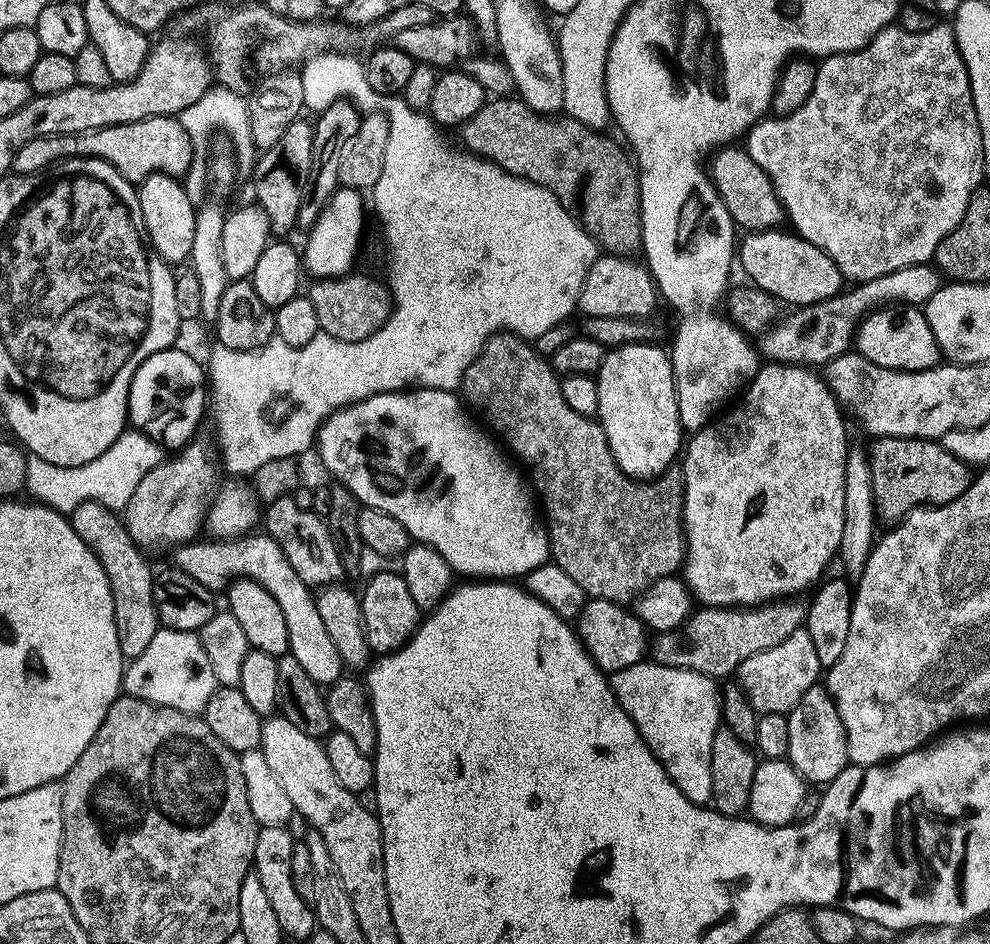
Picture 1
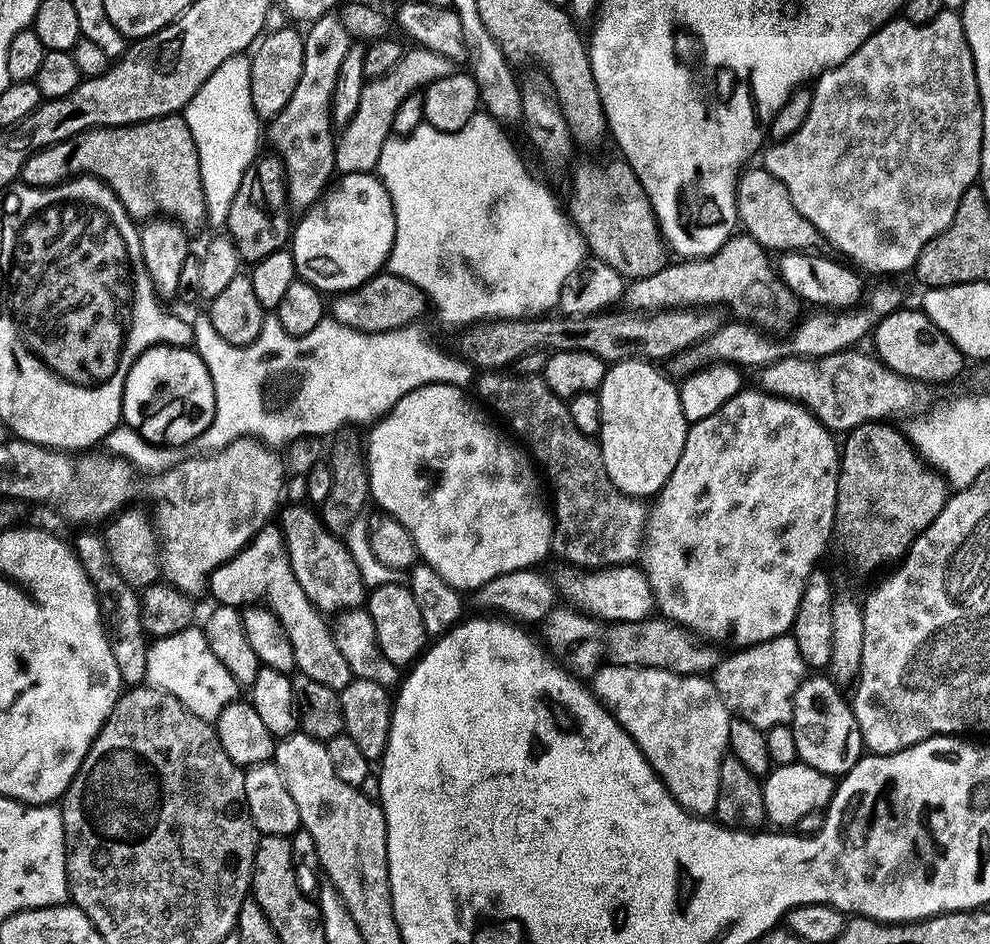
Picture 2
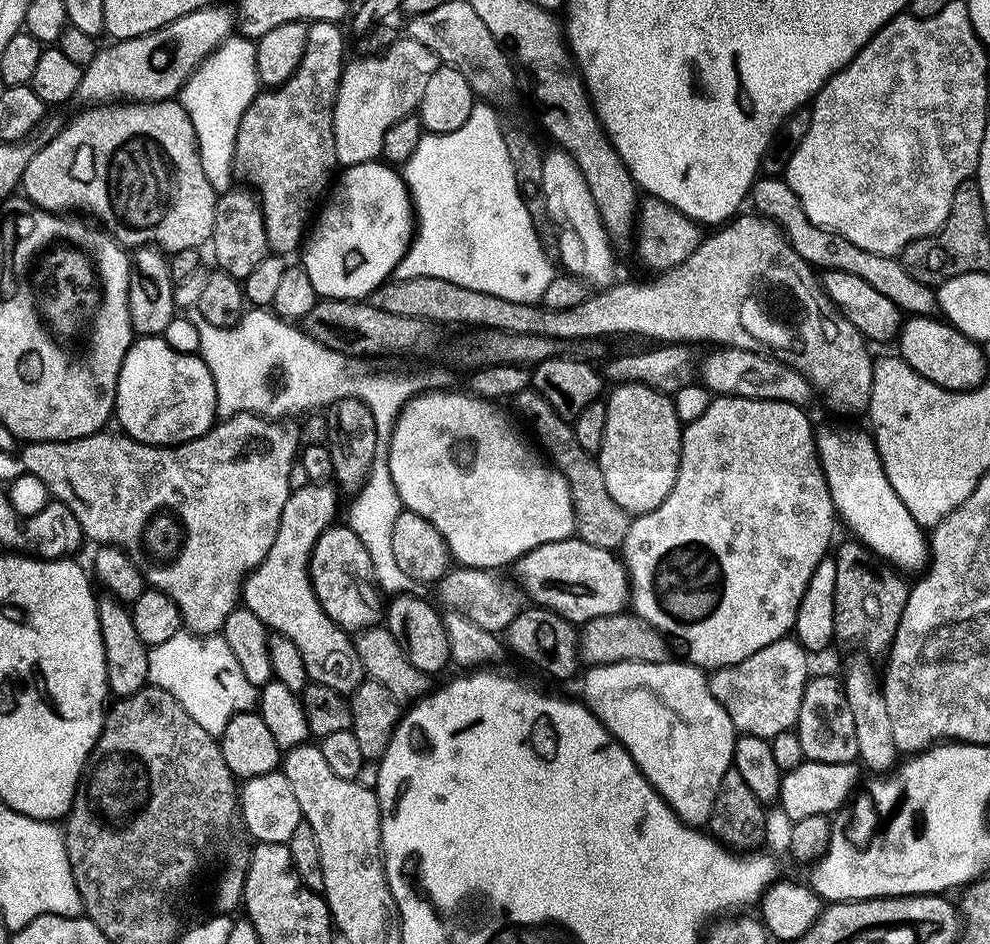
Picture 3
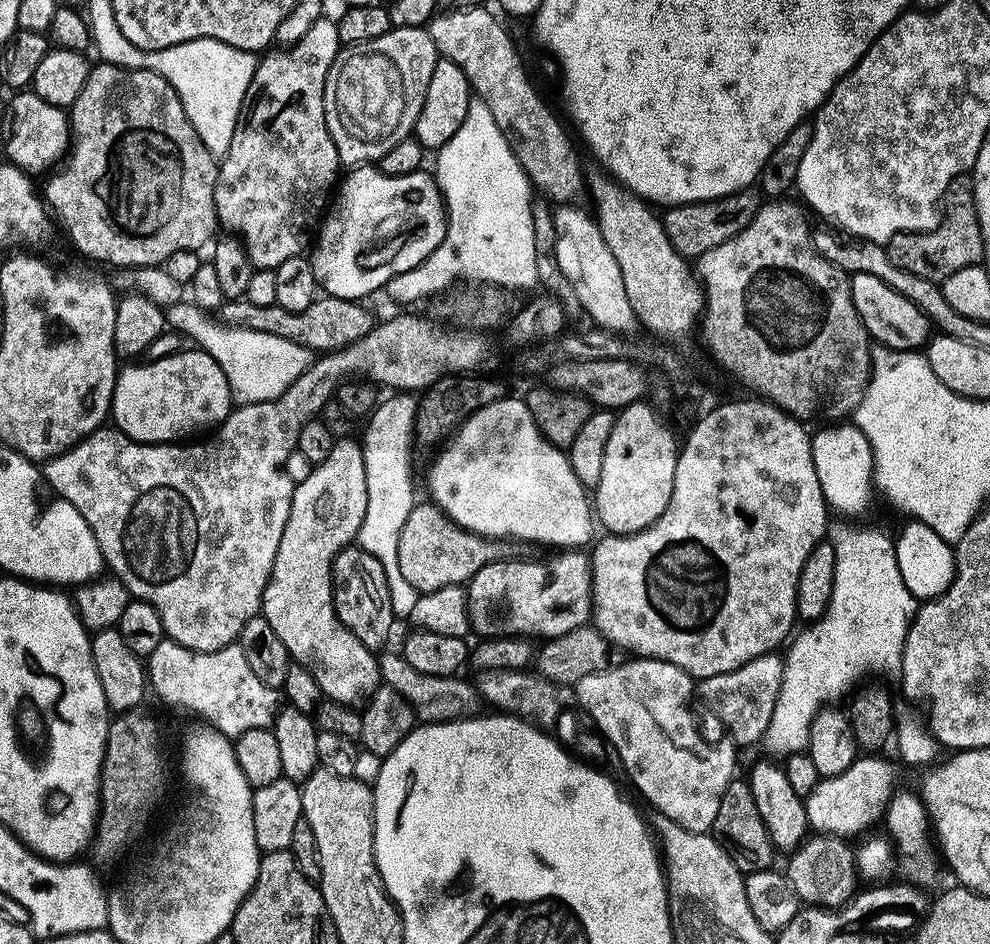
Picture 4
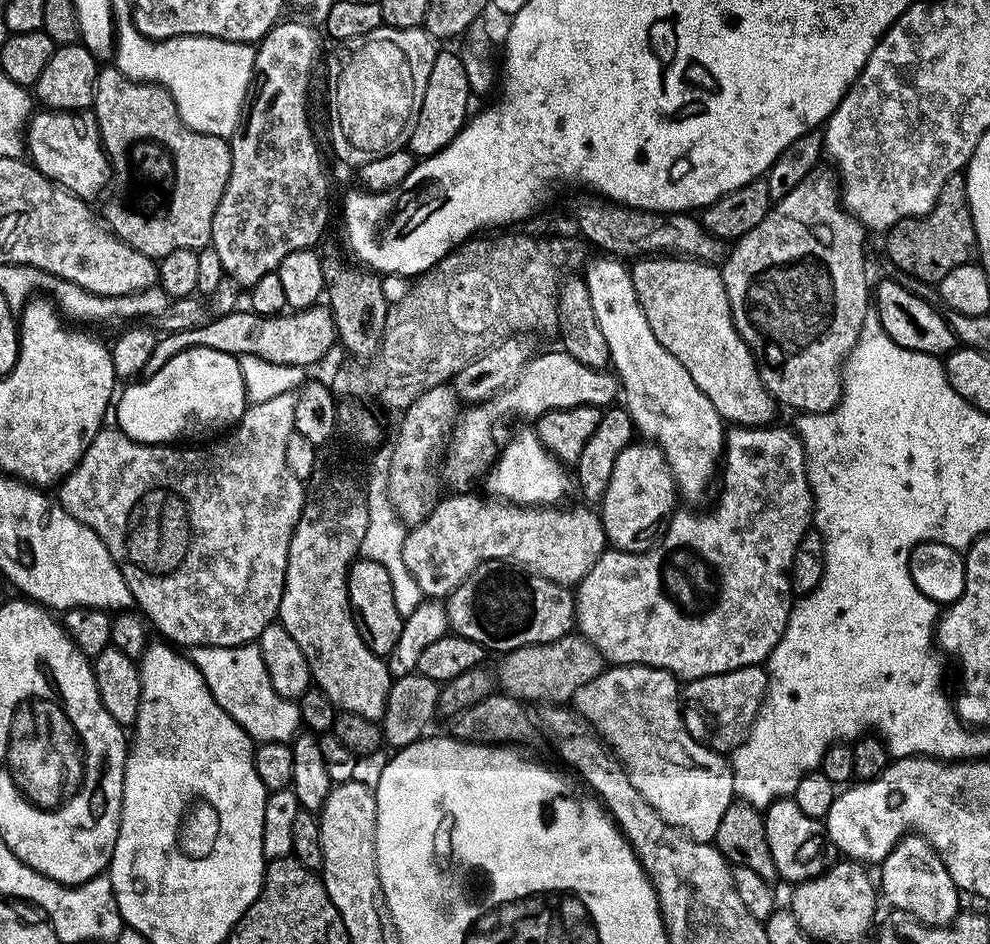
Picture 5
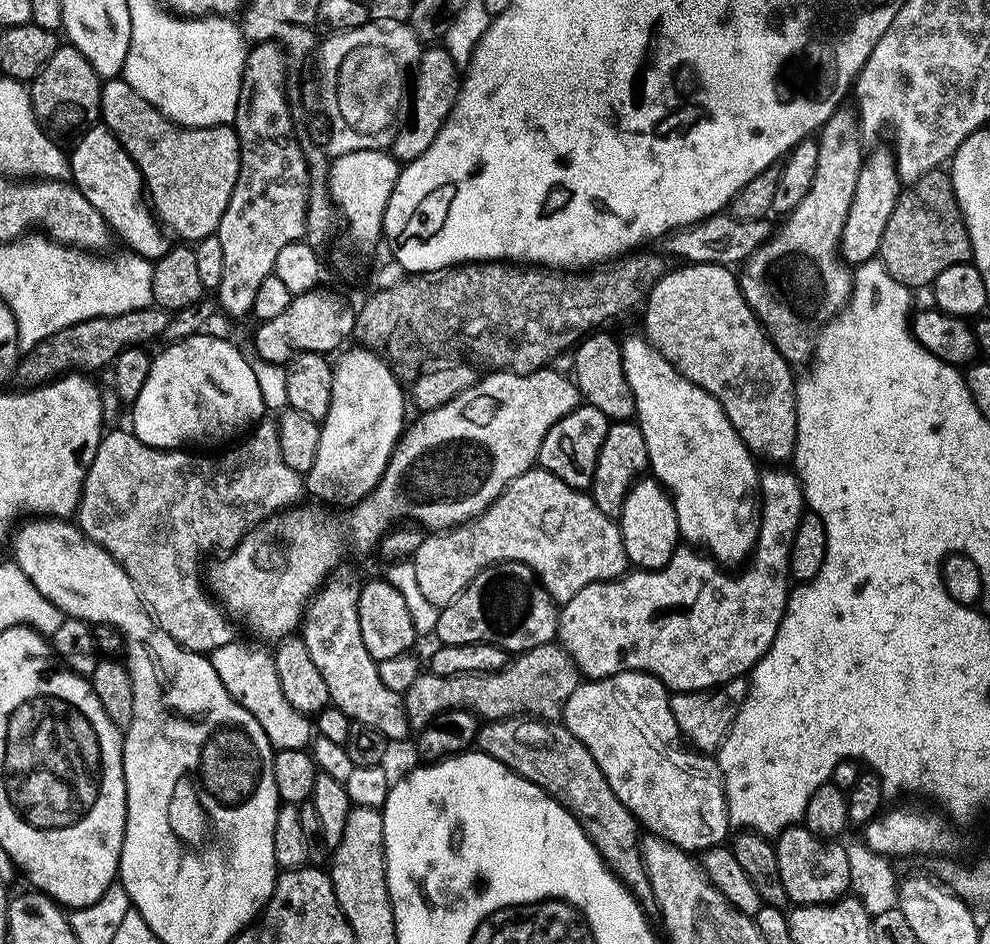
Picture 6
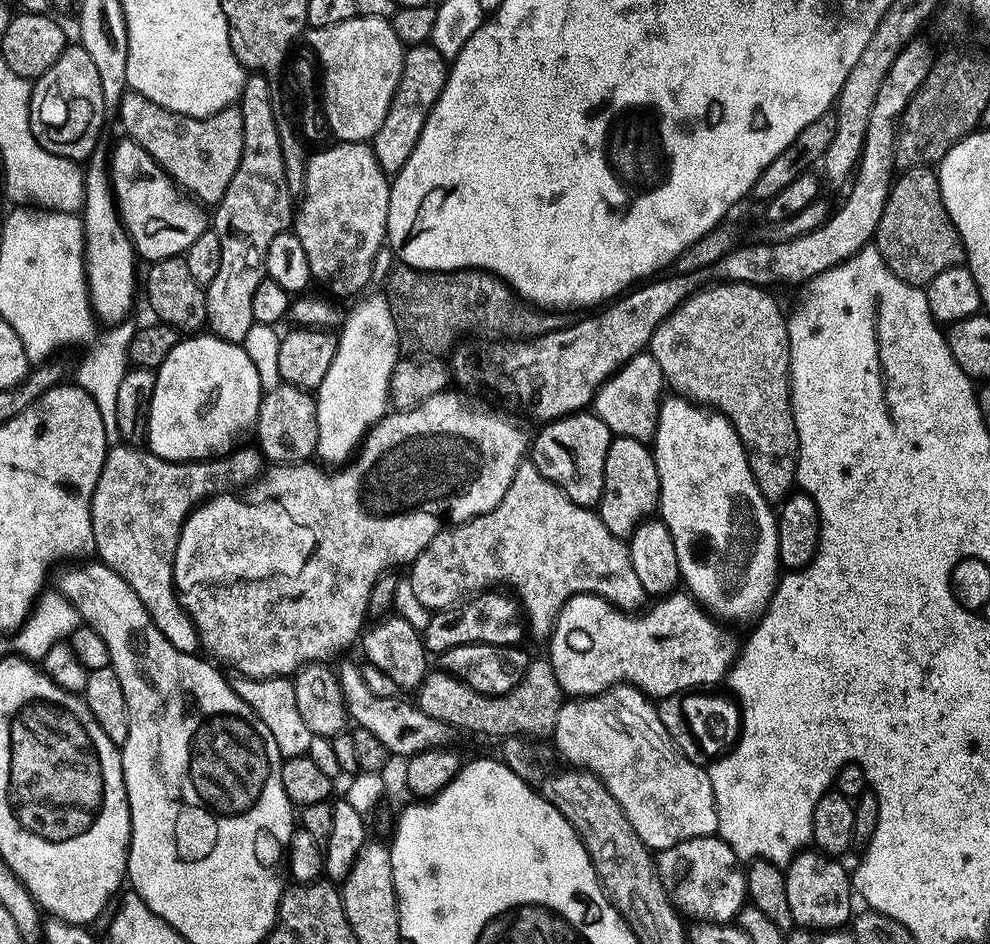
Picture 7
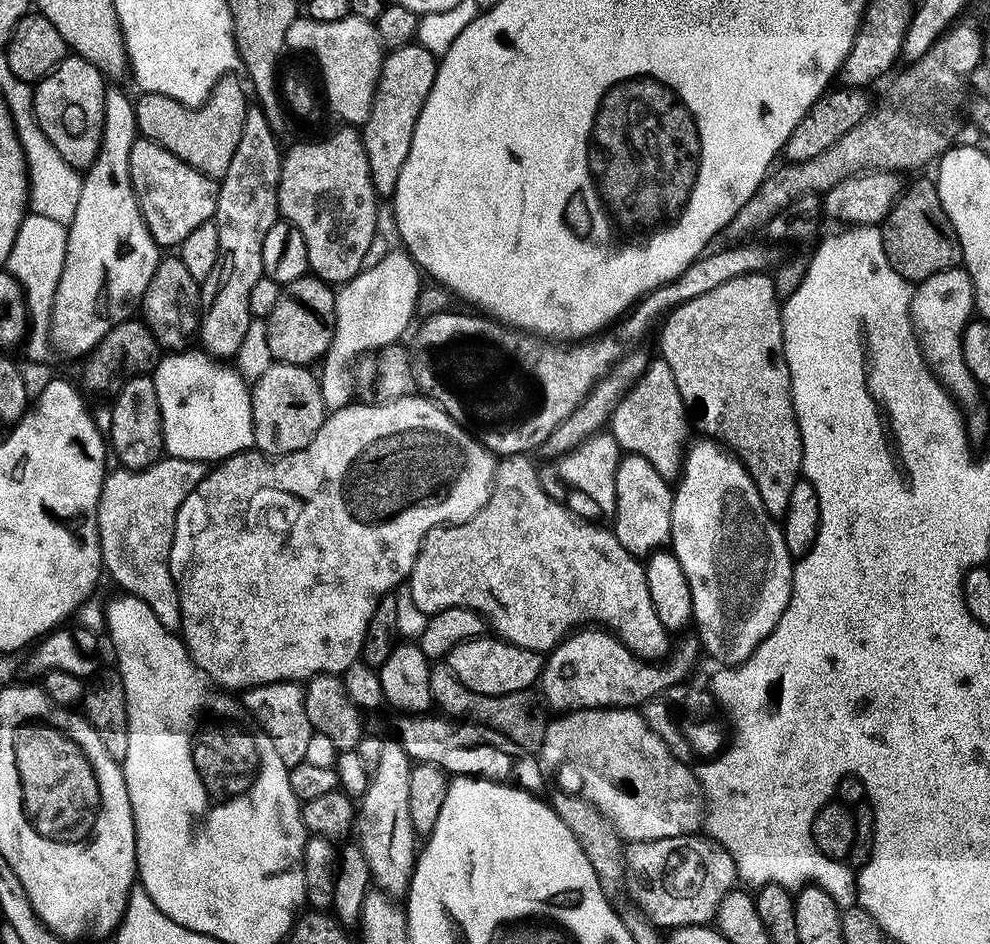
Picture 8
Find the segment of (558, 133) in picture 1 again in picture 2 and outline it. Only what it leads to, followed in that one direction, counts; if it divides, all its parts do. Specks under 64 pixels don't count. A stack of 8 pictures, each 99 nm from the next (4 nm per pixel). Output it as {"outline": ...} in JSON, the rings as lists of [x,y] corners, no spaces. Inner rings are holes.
{"outline":[[[614,156],[610,160],[586,160],[574,170],[565,199],[566,214],[573,227],[583,237],[587,251],[597,260],[605,262],[627,281],[641,280],[658,274],[668,263],[668,250],[660,235],[660,226],[653,214],[653,206],[641,180],[634,174],[627,160]]]}

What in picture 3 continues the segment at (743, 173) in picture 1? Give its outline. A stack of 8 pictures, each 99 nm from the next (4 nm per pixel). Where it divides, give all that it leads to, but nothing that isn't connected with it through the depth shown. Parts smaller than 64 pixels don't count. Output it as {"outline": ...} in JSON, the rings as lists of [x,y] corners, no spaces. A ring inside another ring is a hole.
{"outline":[[[764,176],[757,179],[750,193],[750,204],[756,207],[753,209],[765,220],[774,221],[784,231],[792,249],[811,264],[813,269],[854,274],[862,278],[862,282],[874,286],[878,294],[890,298],[890,302],[894,302],[894,306],[898,306],[901,313],[908,316],[931,316],[937,311],[933,285],[918,282],[918,278],[910,275],[896,256],[883,256],[862,250],[849,239],[842,238],[842,234],[810,222],[810,218],[806,218],[806,210],[802,210],[802,202],[798,202],[798,194],[794,194],[784,178]]]}

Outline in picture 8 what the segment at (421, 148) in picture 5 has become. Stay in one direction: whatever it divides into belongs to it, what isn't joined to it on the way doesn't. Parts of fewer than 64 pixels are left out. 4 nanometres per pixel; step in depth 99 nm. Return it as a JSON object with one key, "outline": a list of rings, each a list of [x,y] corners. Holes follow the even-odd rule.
{"outline":[[[417,42],[391,49],[384,57],[376,83],[372,113],[362,125],[366,162],[370,162],[370,178],[377,197],[392,198],[396,195],[398,174],[402,174],[402,166],[406,166],[414,126],[434,86],[437,63],[438,57]]]}

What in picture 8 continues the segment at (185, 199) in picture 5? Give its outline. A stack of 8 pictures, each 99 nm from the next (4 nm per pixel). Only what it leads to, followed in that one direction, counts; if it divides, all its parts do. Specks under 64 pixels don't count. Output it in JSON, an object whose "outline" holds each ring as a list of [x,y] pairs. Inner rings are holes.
{"outline":[[[232,74],[222,77],[212,93],[197,108],[185,108],[174,98],[166,98],[166,94],[140,92],[134,100],[139,135],[170,150],[170,154],[194,166],[194,170],[202,174],[213,178],[224,177],[226,166],[230,166],[230,158],[234,158],[234,150],[238,150],[238,138],[242,138],[242,122],[246,122],[246,110],[250,107],[249,93],[236,78]]]}

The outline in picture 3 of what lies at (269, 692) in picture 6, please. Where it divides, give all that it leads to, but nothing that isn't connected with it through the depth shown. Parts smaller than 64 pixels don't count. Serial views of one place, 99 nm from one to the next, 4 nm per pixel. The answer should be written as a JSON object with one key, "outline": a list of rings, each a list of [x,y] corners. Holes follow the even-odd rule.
{"outline":[[[182,630],[162,642],[162,646],[148,649],[148,684],[166,690],[206,730],[206,734],[220,737],[226,722],[234,714],[253,711],[258,704],[258,689],[242,674],[234,650],[226,646],[223,635],[197,636]]]}

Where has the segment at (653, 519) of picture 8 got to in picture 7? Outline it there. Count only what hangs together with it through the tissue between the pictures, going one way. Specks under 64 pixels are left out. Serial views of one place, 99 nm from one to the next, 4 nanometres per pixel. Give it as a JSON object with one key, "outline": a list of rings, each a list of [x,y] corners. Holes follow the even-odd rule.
{"outline":[[[616,436],[610,450],[606,450],[606,470],[604,471],[604,485],[602,498],[598,505],[598,514],[602,518],[602,526],[610,530],[610,534],[621,538],[631,537],[643,520],[649,519],[660,507],[660,479],[656,459],[652,457],[651,447],[643,440]]]}

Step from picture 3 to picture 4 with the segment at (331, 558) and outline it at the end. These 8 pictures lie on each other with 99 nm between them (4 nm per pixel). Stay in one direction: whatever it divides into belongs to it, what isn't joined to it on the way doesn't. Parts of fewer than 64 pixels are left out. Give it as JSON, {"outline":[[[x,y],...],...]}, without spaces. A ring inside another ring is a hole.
{"outline":[[[349,546],[336,555],[332,563],[332,601],[342,626],[346,626],[358,642],[373,650],[387,645],[384,643],[392,632],[392,623],[396,624],[398,619],[391,609],[386,570],[374,554],[359,546]]]}

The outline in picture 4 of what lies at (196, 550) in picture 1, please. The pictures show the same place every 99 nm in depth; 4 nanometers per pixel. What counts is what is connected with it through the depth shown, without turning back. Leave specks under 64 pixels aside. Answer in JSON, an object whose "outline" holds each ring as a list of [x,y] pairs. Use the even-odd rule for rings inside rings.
{"outline":[[[337,439],[326,462],[315,465],[312,473],[292,489],[290,518],[286,518],[286,530],[282,530],[282,542],[278,542],[278,558],[274,558],[274,570],[260,604],[262,615],[266,622],[270,622],[274,634],[282,638],[282,646],[286,646],[289,657],[310,670],[314,682],[318,682],[322,690],[326,689],[331,699],[353,706],[367,701],[381,687],[380,662],[377,653],[358,642],[358,638],[354,638],[338,618],[332,601],[332,563],[339,552],[357,539],[366,515],[366,504],[366,466],[361,445],[357,441],[355,444],[352,440]]]}

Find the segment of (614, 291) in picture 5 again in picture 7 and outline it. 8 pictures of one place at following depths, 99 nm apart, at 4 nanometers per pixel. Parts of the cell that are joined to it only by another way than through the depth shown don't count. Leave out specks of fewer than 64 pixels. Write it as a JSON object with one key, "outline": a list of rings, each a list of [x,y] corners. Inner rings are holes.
{"outline":[[[679,394],[669,397],[669,400],[668,397],[661,399],[656,435],[650,447],[660,479],[658,516],[670,530],[670,538],[674,538],[683,587],[705,612],[721,622],[733,620],[740,624],[743,620],[755,621],[764,615],[782,575],[777,513],[756,485],[748,464],[748,452],[736,433],[736,427],[721,412],[701,406]]]}

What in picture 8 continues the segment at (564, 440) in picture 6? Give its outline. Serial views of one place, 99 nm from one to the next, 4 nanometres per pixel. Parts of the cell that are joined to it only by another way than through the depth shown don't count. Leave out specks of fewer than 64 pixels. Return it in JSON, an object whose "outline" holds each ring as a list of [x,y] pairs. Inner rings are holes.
{"outline":[[[611,431],[595,432],[576,448],[549,459],[545,468],[539,469],[540,485],[548,496],[559,500],[568,511],[589,522],[608,522],[616,514],[616,471],[622,459],[620,443]]]}

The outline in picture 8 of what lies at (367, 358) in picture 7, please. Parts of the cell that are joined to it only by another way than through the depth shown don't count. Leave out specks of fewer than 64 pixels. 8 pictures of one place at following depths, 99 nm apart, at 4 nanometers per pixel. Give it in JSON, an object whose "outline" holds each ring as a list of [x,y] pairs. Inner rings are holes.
{"outline":[[[391,250],[377,264],[369,264],[352,281],[343,285],[336,292],[336,333],[328,353],[324,355],[322,367],[319,369],[320,393],[324,399],[325,409],[335,410],[344,408],[354,400],[354,365],[361,356],[370,352],[379,352],[388,344],[397,343],[400,335],[408,328],[412,315],[417,315],[422,283],[420,284],[421,269],[407,251]]]}

